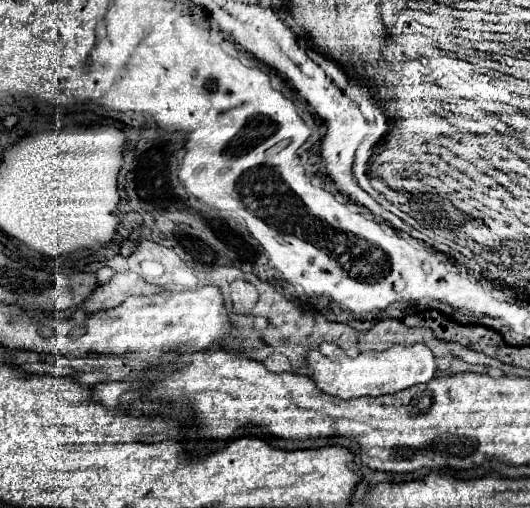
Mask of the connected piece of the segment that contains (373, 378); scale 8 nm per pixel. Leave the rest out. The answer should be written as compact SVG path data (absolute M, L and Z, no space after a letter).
M391 346L383 352L361 352L349 356L345 350L337 348L333 356L321 356L319 350L309 352L307 368L311 368L311 378L329 396L337 398L359 398L359 396L385 396L399 390L411 388L415 384L425 384L435 374L435 356L427 346Z

